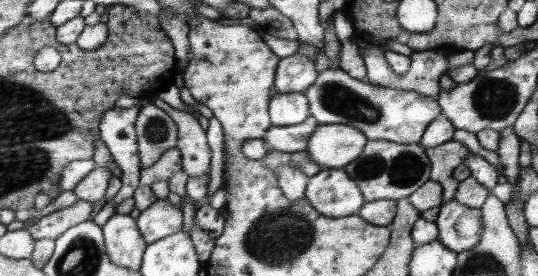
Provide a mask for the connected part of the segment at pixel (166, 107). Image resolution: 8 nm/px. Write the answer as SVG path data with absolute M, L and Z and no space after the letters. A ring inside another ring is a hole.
M154 97L149 100L157 107L163 109L176 123L178 129L177 149L181 152L181 168L188 176L201 176L210 173L211 150L206 138L206 131L201 128L197 118L179 110L165 101Z

